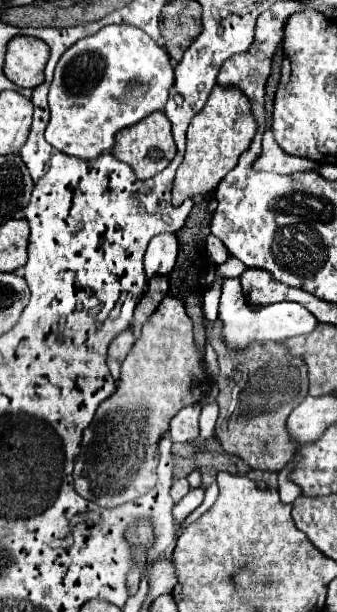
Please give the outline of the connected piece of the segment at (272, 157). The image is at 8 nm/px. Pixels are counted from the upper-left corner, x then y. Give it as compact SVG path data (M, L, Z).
M267 129L263 135L263 153L261 157L253 163L253 167L257 171L273 171L273 173L295 173L303 171L318 170L319 163L297 157L287 155L273 139L273 131Z

